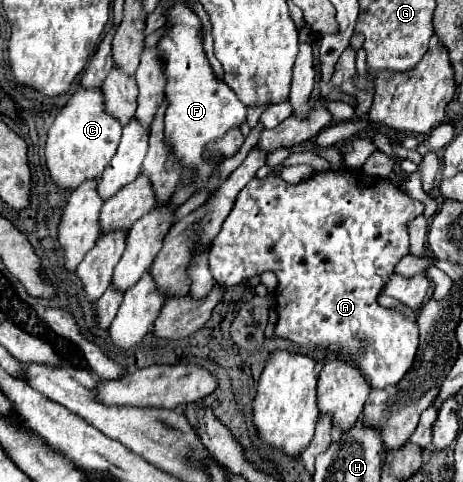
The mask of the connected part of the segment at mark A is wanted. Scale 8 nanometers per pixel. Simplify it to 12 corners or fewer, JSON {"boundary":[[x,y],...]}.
{"boundary":[[361,169],[253,179],[209,249],[273,271],[275,335],[399,383],[415,321],[377,295],[425,205]]}

